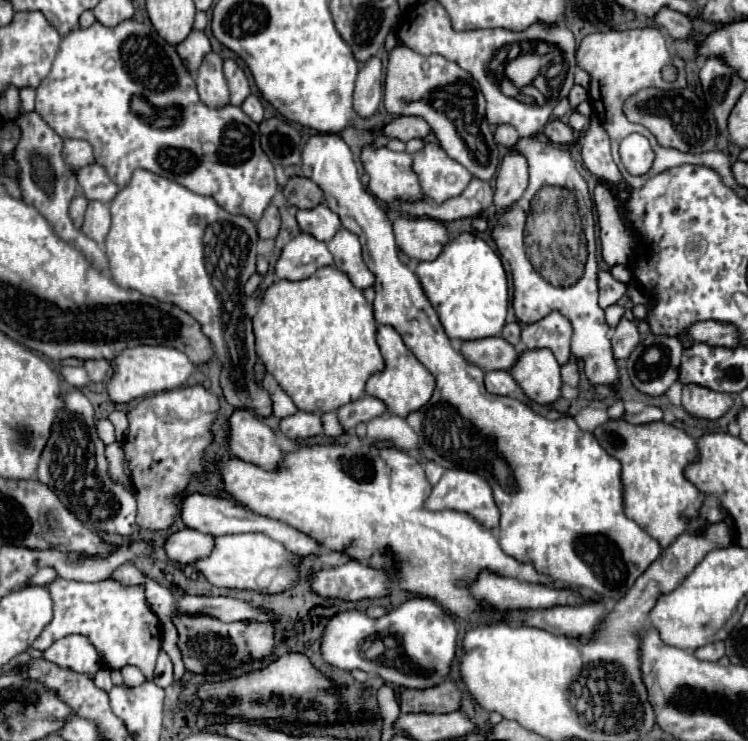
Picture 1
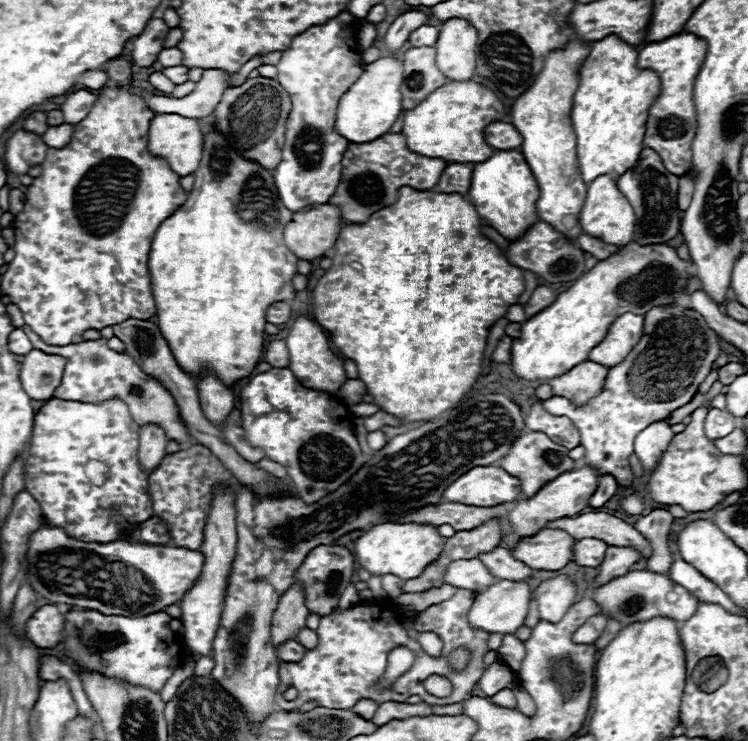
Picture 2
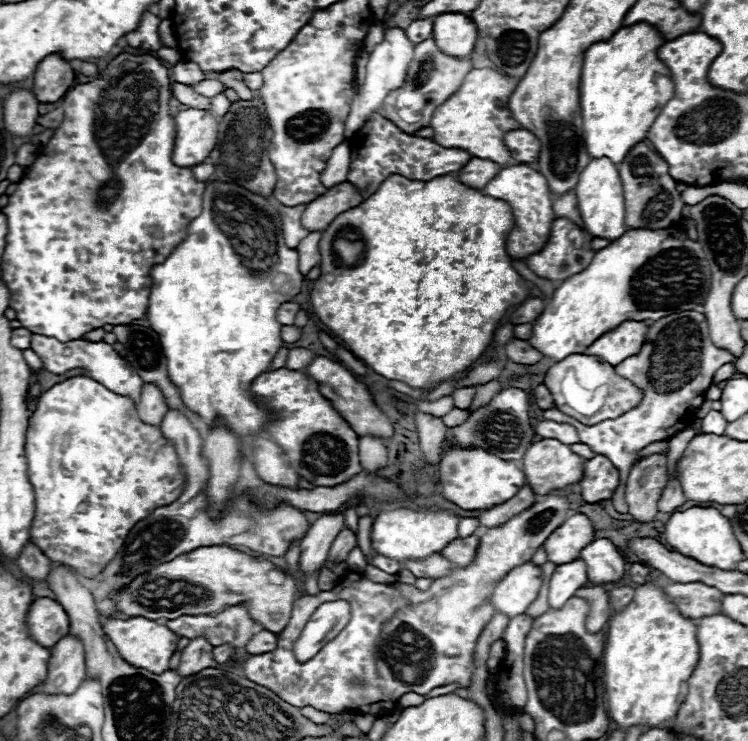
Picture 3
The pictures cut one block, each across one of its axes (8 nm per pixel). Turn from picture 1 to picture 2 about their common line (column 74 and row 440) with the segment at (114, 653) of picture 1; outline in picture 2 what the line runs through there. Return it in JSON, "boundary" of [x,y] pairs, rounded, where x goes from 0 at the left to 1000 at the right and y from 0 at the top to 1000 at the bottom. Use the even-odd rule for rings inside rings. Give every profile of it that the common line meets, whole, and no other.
{"boundary":[[[901,410],[901,416],[872,416],[861,424],[861,451],[856,462],[845,470],[845,475],[824,494],[813,499],[813,510],[807,518],[807,529],[789,540],[781,551],[770,551],[762,540],[751,534],[738,534],[725,543],[727,553],[741,561],[759,561],[765,572],[773,578],[778,602],[783,607],[781,623],[783,629],[797,632],[802,640],[818,640],[829,656],[845,653],[845,637],[840,637],[840,615],[848,610],[848,592],[853,583],[866,578],[874,570],[885,570],[896,564],[901,553],[920,545],[930,529],[933,521],[947,507],[955,486],[965,478],[963,470],[963,453],[944,437],[944,432],[930,418],[914,418]]]}

